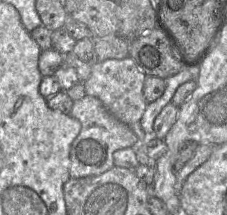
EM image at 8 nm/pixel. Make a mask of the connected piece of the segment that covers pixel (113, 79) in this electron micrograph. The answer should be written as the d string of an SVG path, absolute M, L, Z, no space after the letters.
M126 57L92 63L90 76L83 85L86 95L98 98L115 118L131 126L140 121L148 105L143 96L145 79L146 75L137 67L134 60Z

